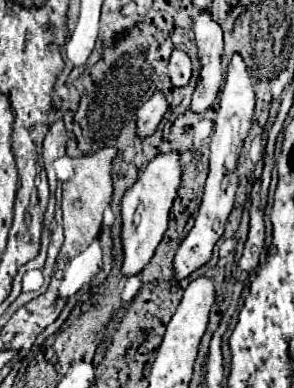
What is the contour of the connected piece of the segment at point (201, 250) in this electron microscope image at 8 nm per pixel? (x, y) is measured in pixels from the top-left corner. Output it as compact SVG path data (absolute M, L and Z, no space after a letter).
M233 55L227 75L225 75L225 85L221 89L221 101L217 109L217 119L215 119L215 129L211 135L211 157L209 157L209 177L205 183L201 207L195 219L193 229L189 235L183 239L173 263L175 263L175 281L181 281L189 277L197 267L205 265L213 253L215 243L225 231L227 217L233 209L235 201L235 191L237 191L237 157L241 153L243 141L251 129L251 117L255 109L255 93L253 93L253 83L247 73L247 67L239 55Z

